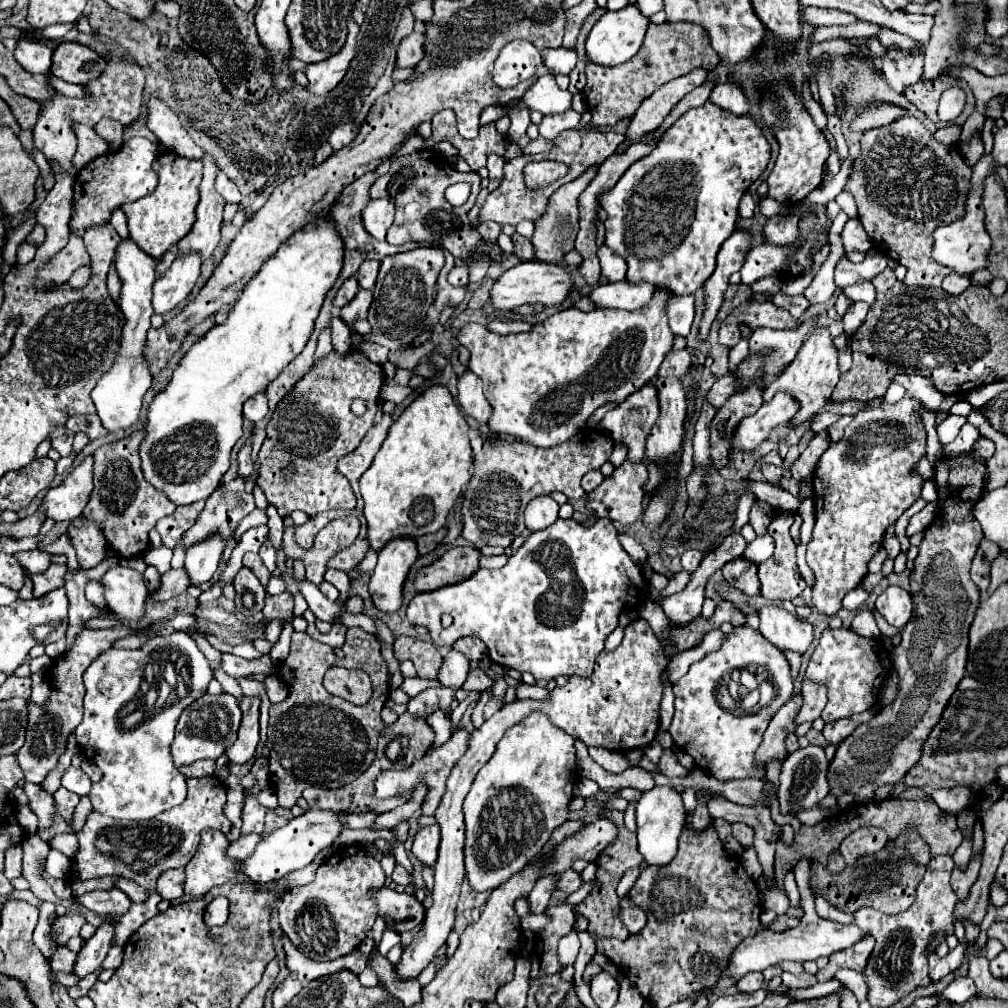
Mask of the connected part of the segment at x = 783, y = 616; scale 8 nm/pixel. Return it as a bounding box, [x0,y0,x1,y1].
[759,606,813,654]

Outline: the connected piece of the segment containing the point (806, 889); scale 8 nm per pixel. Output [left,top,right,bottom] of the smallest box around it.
[731,858,869,984]

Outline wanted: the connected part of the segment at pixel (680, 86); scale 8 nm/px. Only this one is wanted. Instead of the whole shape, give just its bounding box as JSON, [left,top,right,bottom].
[625,68,707,142]

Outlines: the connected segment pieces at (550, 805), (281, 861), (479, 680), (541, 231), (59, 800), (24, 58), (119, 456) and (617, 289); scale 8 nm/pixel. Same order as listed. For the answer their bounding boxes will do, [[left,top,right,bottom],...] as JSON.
[[463,710,577,890],[237,810,343,884],[463,666,493,692],[531,168,597,262],[53,786,79,826],[15,40,53,74],[83,430,175,558],[589,280,653,310]]

